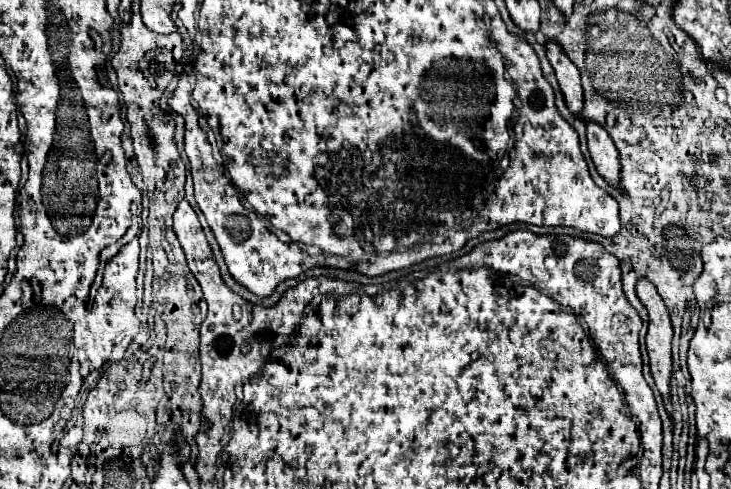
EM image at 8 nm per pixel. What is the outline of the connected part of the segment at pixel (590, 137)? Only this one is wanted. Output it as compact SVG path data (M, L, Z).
M587 121L587 143L597 171L613 185L619 185L619 151L609 133L595 121Z

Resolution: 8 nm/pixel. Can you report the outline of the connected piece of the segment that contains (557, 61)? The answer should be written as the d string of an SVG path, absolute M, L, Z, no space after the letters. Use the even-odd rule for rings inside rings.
M545 43L547 45L547 59L551 61L559 87L565 95L565 103L573 113L581 113L583 109L583 87L579 79L579 69L571 63L571 59L561 51L559 43Z

